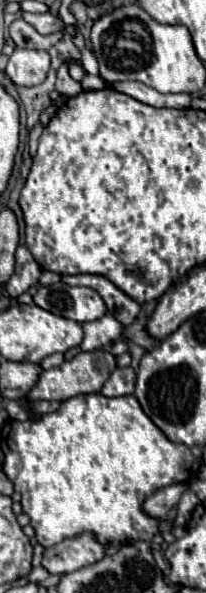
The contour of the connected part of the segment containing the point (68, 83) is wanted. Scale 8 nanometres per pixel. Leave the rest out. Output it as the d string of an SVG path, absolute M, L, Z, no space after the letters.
M74 61L64 62L65 67L61 67L57 72L57 81L55 84L55 89L60 94L65 95L65 97L70 98L77 95L82 91L81 83L74 81L69 74L69 66L74 63Z

